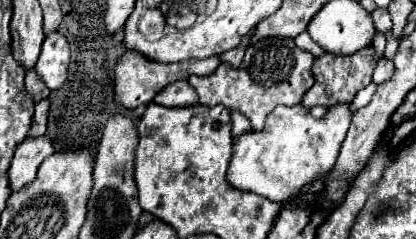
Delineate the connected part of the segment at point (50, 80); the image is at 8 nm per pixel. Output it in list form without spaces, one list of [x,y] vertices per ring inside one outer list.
[[[50,32],[42,44],[42,54],[36,64],[36,74],[50,90],[56,90],[66,80],[68,64],[70,64],[68,40],[60,32]]]

